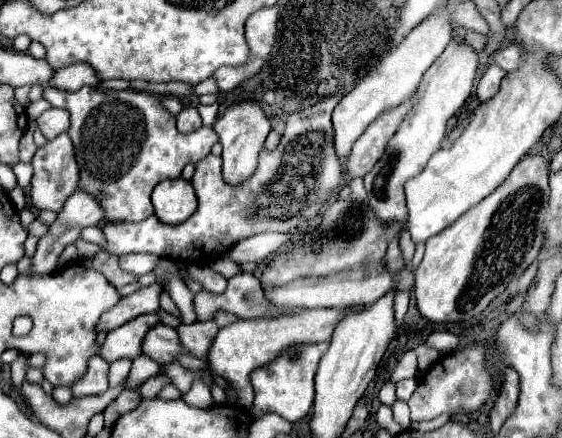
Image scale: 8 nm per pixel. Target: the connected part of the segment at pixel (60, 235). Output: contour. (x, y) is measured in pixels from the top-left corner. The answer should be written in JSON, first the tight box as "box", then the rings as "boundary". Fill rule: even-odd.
{"box":[28,191,104,275],"boundary":[[[74,191],[74,193],[68,197],[68,201],[64,203],[64,207],[62,207],[62,211],[58,213],[56,221],[50,225],[48,233],[38,241],[38,251],[36,251],[36,255],[32,257],[34,263],[32,263],[32,269],[30,269],[28,273],[36,273],[36,275],[48,275],[48,273],[52,273],[52,271],[56,269],[58,257],[60,257],[60,253],[64,251],[64,247],[70,245],[70,243],[74,243],[74,241],[80,237],[80,231],[82,231],[84,227],[94,227],[94,225],[98,225],[102,219],[104,219],[104,211],[100,209],[100,205],[96,205],[96,199],[94,199],[92,195],[88,195],[88,193]]]}

